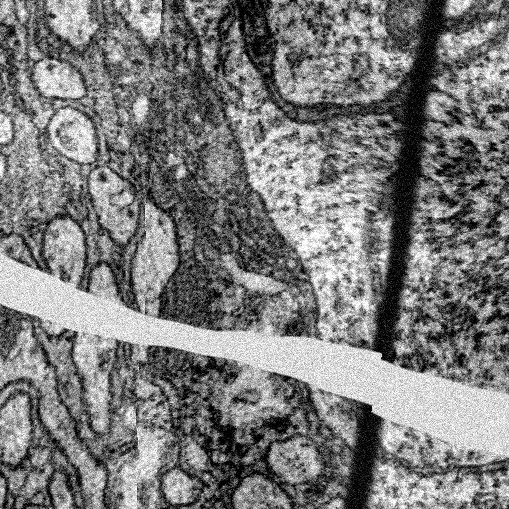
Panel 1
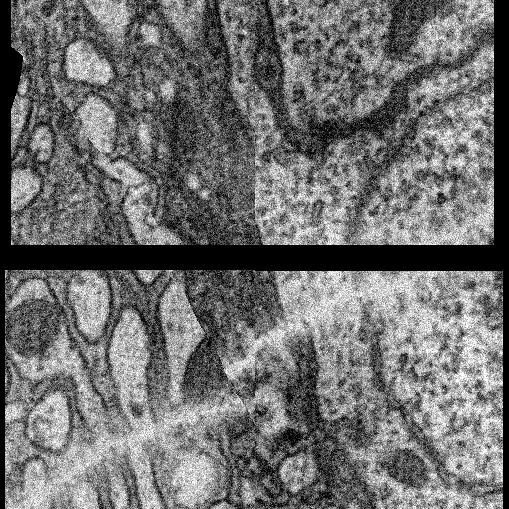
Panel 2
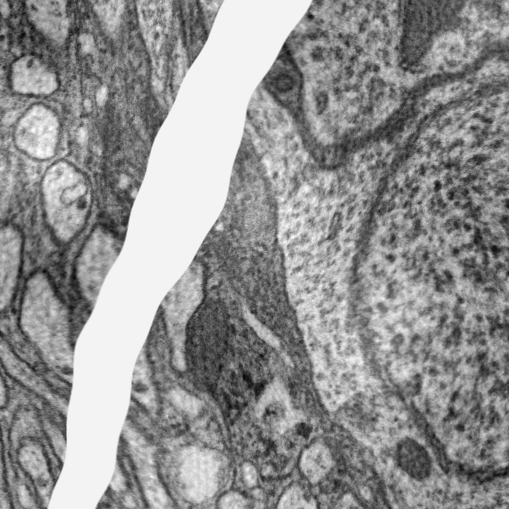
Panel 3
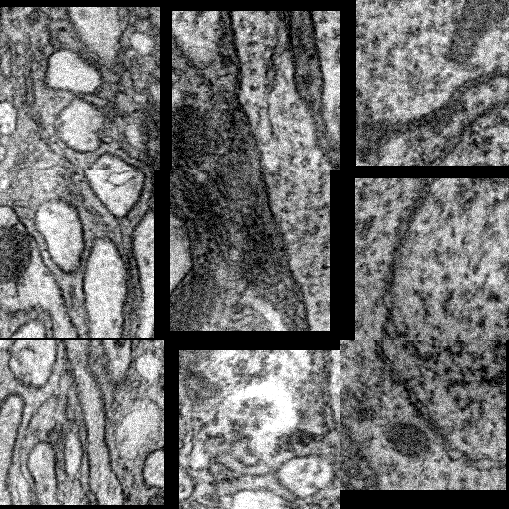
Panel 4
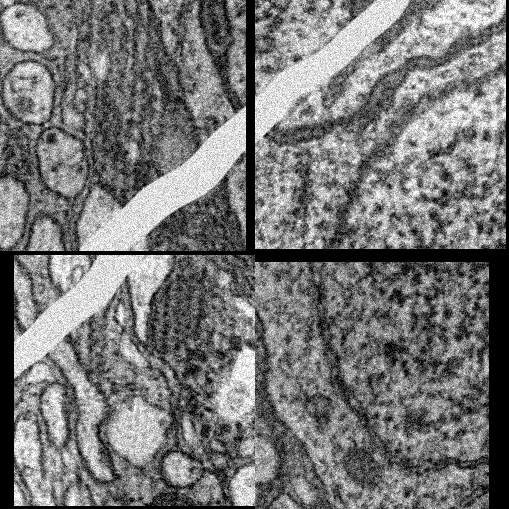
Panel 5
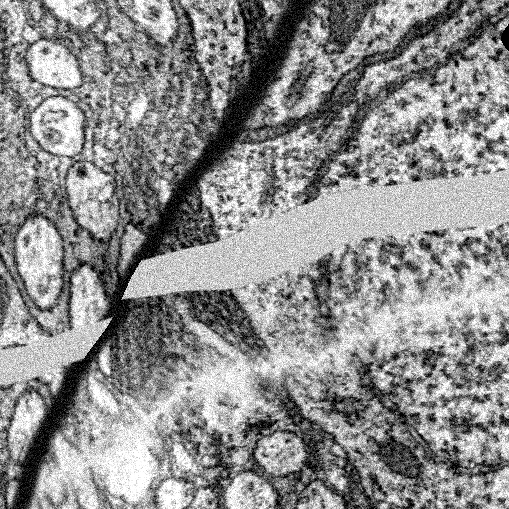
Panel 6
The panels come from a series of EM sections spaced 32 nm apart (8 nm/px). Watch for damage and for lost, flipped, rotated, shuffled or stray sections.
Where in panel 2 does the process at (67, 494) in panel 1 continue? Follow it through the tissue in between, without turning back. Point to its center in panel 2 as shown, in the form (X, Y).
(119, 494)

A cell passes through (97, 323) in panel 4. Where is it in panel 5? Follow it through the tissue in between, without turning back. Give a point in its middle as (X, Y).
(70, 265)

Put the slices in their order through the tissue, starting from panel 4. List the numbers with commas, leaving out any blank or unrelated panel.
4, 2, 3, 1, 6, 5

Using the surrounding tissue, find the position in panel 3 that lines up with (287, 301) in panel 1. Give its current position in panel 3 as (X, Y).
(286, 357)

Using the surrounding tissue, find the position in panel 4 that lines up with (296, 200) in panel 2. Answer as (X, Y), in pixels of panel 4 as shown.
(320, 203)

